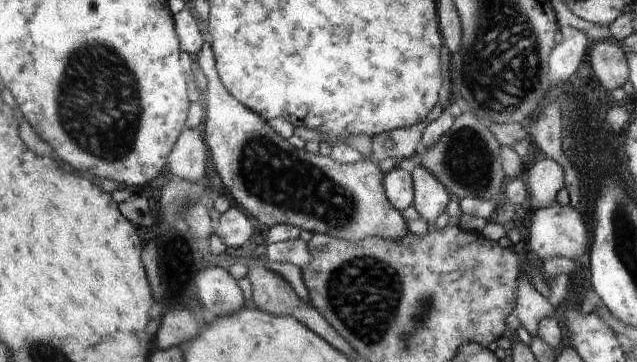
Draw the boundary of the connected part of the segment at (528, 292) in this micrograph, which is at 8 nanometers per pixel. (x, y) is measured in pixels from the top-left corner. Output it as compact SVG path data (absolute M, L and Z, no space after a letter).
M523 271L517 280L514 314L530 335L536 335L538 323L544 317L558 316L558 310L531 284Z

